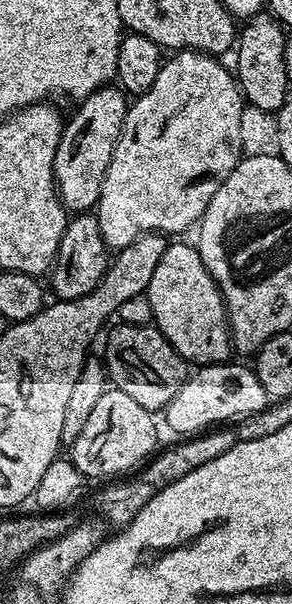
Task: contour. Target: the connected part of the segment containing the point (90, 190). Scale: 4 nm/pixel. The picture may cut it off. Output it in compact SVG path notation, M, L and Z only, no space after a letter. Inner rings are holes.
M105 84L83 99L72 118L70 114L65 121L64 131L58 140L58 152L54 152L56 191L65 210L88 212L100 199L102 180L106 180L106 168L110 168L110 156L114 156L129 105L129 99L119 85Z

